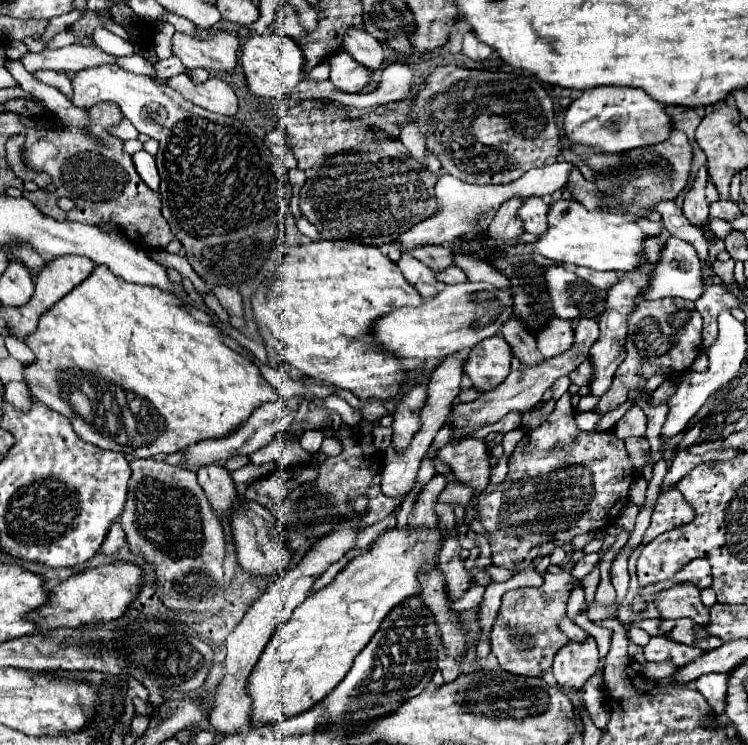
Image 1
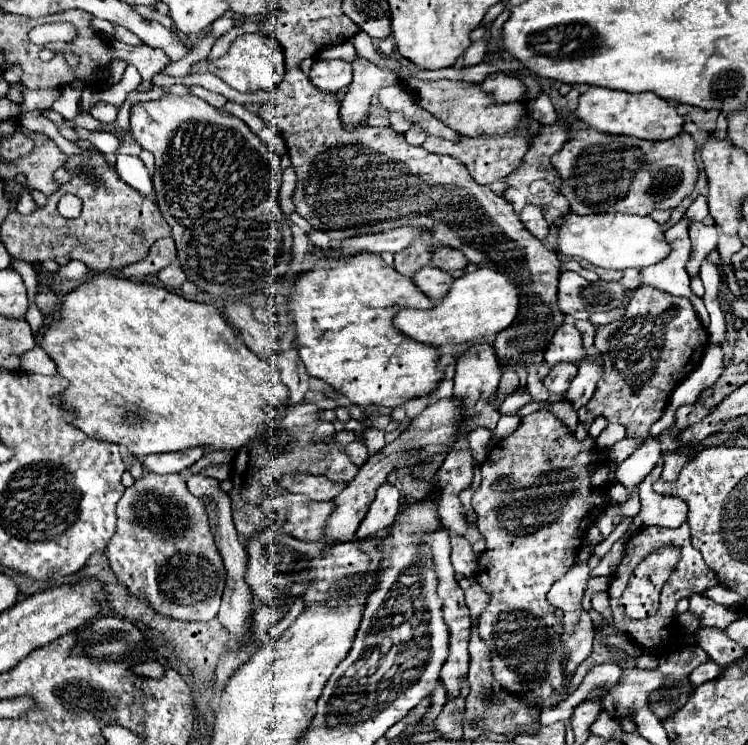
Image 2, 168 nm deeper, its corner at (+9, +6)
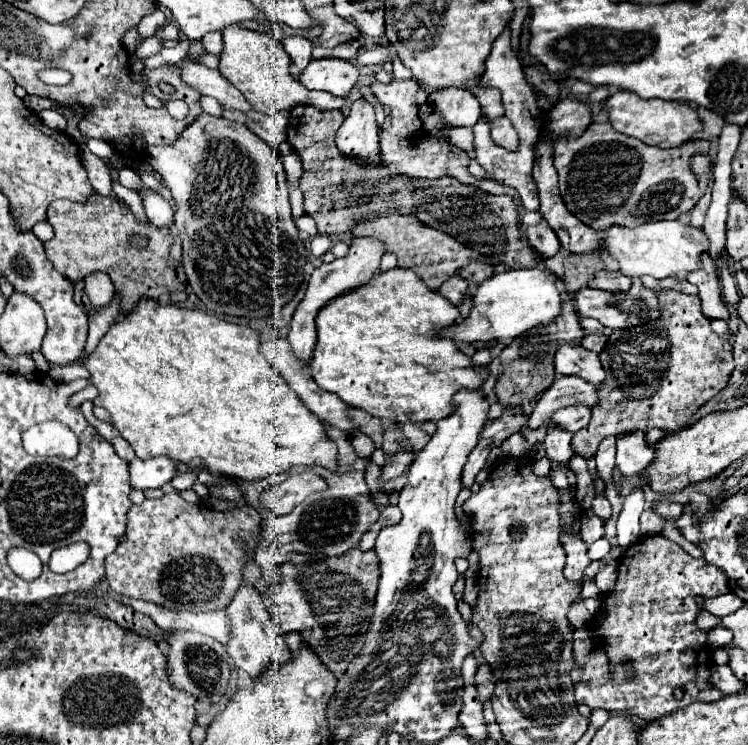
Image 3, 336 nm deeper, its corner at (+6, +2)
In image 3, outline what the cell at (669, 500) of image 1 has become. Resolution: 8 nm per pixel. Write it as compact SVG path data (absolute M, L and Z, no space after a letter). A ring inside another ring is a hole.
M654 534L632 544L622 552L616 586L610 594L602 596L602 608L592 624L594 638L604 640L596 640L598 650L588 664L572 670L576 702L586 704L590 710L618 710L630 716L658 720L694 700L710 702L722 698L724 692L714 690L708 680L711 674L708 650L698 651L704 648L706 632L698 630L694 620L702 610L696 602L698 596L708 598L726 592L730 588L720 568L706 564L704 558L692 558L668 538ZM626 662L632 662L632 676L624 670ZM644 674L652 678L642 678ZM674 688L684 690L682 700L672 696Z

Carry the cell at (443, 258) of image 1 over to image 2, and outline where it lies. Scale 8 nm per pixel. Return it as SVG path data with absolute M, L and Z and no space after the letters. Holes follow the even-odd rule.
M441 246L433 252L433 260L431 260L433 266L445 270L445 272L455 272L455 270L465 270L469 266L467 258L455 250L455 248L447 248L447 246Z

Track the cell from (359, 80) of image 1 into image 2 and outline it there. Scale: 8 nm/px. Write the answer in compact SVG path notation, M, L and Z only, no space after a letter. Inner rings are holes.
M315 60L309 80L315 88L325 92L339 92L347 88L353 78L353 68L345 60Z

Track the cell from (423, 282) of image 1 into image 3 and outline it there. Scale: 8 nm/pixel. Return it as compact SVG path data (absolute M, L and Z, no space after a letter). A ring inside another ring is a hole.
M450 276L446 282L442 282L442 286L438 288L438 294L444 296L446 300L450 300L452 304L460 304L462 298L468 294L468 284L466 280L462 280L460 276Z

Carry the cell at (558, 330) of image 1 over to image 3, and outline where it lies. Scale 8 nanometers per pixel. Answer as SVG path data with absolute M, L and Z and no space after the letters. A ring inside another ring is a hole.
M564 344L562 348L558 348L554 366L558 376L580 376L594 386L602 384L602 380L606 378L606 370L602 368L598 354L578 344Z

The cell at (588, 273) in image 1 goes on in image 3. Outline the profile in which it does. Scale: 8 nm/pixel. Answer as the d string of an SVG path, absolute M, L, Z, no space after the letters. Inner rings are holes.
M600 270L600 272L596 272L594 280L596 280L596 288L600 288L600 290L614 292L614 290L626 290L626 288L630 288L630 278L622 276L620 272Z

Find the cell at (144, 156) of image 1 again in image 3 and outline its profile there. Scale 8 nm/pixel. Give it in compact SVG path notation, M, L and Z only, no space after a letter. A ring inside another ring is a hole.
M138 188L136 192L138 192L138 196L144 204L146 216L152 224L156 224L156 226L170 226L172 224L174 208L168 200L164 200L156 190L150 190L150 188Z

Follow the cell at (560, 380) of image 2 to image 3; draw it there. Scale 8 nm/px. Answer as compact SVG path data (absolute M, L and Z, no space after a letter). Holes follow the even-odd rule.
M560 376L546 392L542 392L542 398L536 402L534 412L528 420L528 426L536 430L560 408L566 408L572 404L594 406L596 402L598 402L598 396L590 382L580 380L578 376Z

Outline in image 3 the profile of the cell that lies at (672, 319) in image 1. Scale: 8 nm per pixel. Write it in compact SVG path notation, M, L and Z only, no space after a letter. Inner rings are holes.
M654 290L654 294L658 298L660 318L626 330L614 330L608 336L606 348L600 352L602 366L606 368L606 380L598 388L598 404L592 408L590 424L572 436L574 452L584 458L594 456L600 440L610 434L622 436L634 430L650 428L664 428L672 432L688 426L688 420L696 414L696 410L716 396L732 374L732 346L712 332L708 318L702 314L700 298L676 290Z

